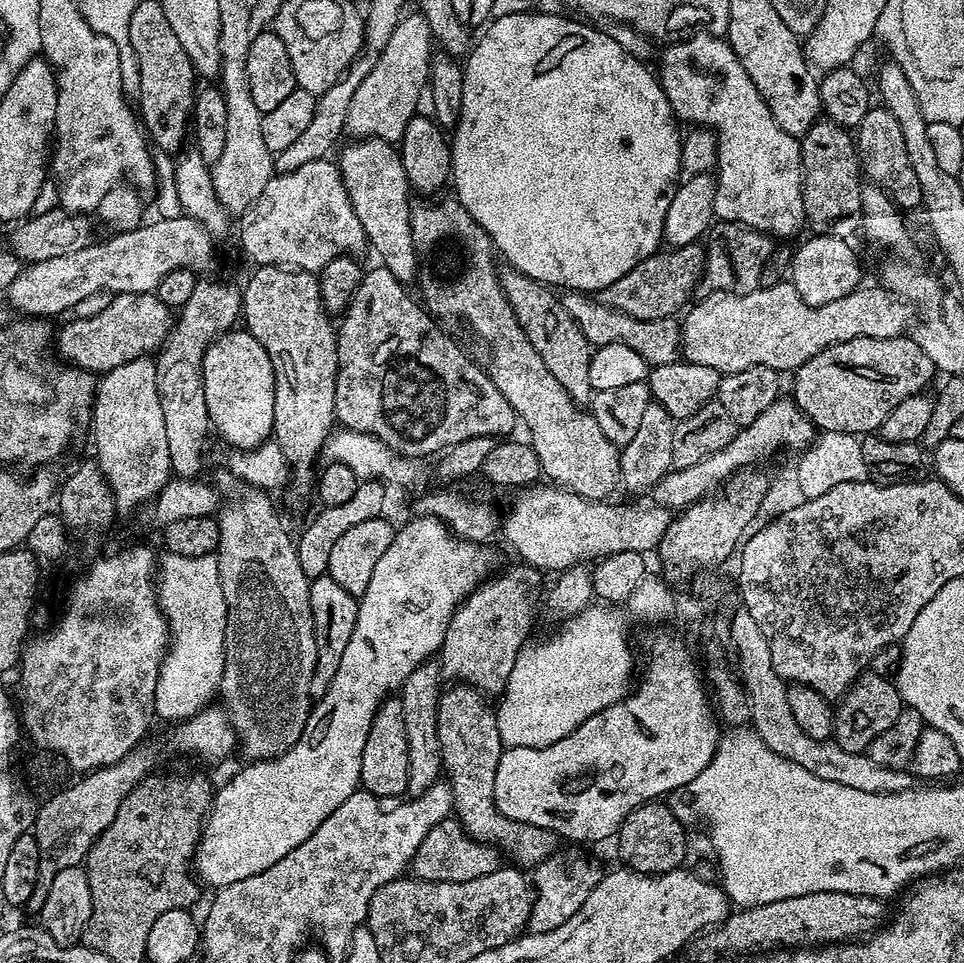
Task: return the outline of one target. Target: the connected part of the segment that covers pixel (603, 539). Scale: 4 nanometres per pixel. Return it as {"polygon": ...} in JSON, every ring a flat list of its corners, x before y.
{"polygon":[[532,486,527,490,521,491,520,496,516,500,516,505,509,510,508,516,503,517,502,520,502,536,508,539,508,544,513,548,514,551,520,555,519,559,523,563,528,564,531,568,540,569,541,573,548,574,559,574,567,571,575,565,583,565,585,562,595,562,600,559,601,556,609,556,610,554,618,554,622,550,634,550,635,552,643,552,645,554,651,553,650,550,659,549,660,539,666,534,668,529,668,521,670,519,669,509,662,508,659,506,649,506,647,503,644,504,608,504,612,502,605,502,604,500,583,500,578,494,569,492,559,486,547,486,548,488,540,488,541,486]]}

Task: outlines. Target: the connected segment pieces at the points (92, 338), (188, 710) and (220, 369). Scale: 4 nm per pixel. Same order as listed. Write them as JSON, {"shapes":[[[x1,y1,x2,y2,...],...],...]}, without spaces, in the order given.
{"shapes":[[[151,292,116,294,113,295,110,306,102,310,102,314,96,314,94,318,76,318,73,321,73,324,66,325,61,332,58,332,58,348,60,344,61,354,68,359,65,361,71,362,77,368,93,374,103,374,126,362,134,362,139,356,151,357,159,353,164,347,165,340,168,339,168,333,172,331,174,312]],[[169,551,163,555,158,560,158,595,160,609,168,619,170,643,160,666,154,702,159,719,179,722,198,714,217,699,224,669,228,611,215,555,182,558,182,554]],[[247,330,224,332,206,350,202,378,206,390,206,410,208,423,229,445,232,450,247,450,265,443,272,436,274,426,274,366,270,354,262,350,262,342]]]}

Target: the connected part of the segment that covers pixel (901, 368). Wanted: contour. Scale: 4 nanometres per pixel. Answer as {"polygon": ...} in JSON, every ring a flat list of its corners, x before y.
{"polygon":[[907,335,894,338,854,338,850,342,838,342,838,346,830,346,822,350,822,354,814,354,810,362,806,362,801,368,795,369,796,381,792,384,791,399,796,401,800,411,811,418,813,424,821,433,838,431,853,434,872,434,886,422,886,414,902,402,902,398,913,396,925,391,931,382,932,376,937,375,937,370,922,354,922,346,918,346,915,338]]}

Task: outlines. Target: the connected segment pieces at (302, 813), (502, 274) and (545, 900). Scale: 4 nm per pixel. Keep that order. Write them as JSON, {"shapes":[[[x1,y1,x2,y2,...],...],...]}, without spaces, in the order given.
{"shapes":[[[416,516,409,524,399,525,394,542,390,542,390,550,386,550,386,554,382,554,378,567,374,569,374,575,370,578,370,586,366,586,366,590,358,598,358,618,354,622,354,634,350,634,350,643,342,653,342,662,338,662,334,682,330,682,326,694,313,703,312,713,308,715,306,722,306,730,302,730,302,738,298,738,298,742,294,742,294,746,290,746,290,750,286,750,280,756,275,756,272,760,253,760,245,763,243,765,245,768,241,772,234,773,221,788,219,785,215,789,212,808,202,825,200,844,196,848,194,861,194,872,201,885,209,884,212,890,219,890,234,882,242,882,242,878,254,878,254,874,262,874,262,870,270,870,270,866,274,866,274,862,282,862,282,858,286,858,286,854,290,854,295,848,302,846,302,842,306,842,306,838,310,838,310,834,314,834,314,830,318,830,318,826,322,826,322,822,326,822,326,818,330,818,330,814,334,814,334,810,338,810,338,806,342,806,342,802,346,802,346,798,350,798,350,794,354,794,360,788,362,749,366,746,366,734,370,734,370,726,374,722,382,702,393,694,399,693,406,678,410,678,410,674,414,674,418,665,439,653,442,642,446,638,446,630,450,626,450,618,456,613,461,602,497,571,495,568,496,556,488,549,488,546,476,544,472,540,461,540,437,516]],[[501,267,498,275,502,290,518,318,518,326,522,326,526,338,530,338,530,346,534,346,542,362,546,362,546,370,550,370,550,374,562,382,562,390,570,394,574,403,587,405,593,394,590,386,590,358,594,348,579,329,578,323,566,312,561,297,549,285,540,284,517,268]],[[557,850,547,856,530,872,534,895,527,931,558,930,558,926,562,926,562,922,570,922,570,918,574,918,574,914,578,914,578,910,582,910,582,902,586,902,586,898,590,898,594,886,598,886,601,875,602,869,590,857,583,856,580,852]]]}

